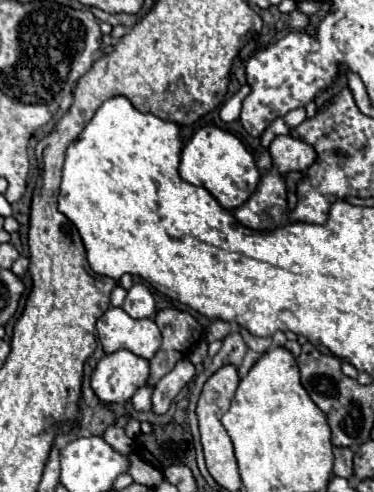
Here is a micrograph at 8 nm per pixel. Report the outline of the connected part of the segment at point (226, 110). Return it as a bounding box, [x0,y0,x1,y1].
[219,84,251,123]

